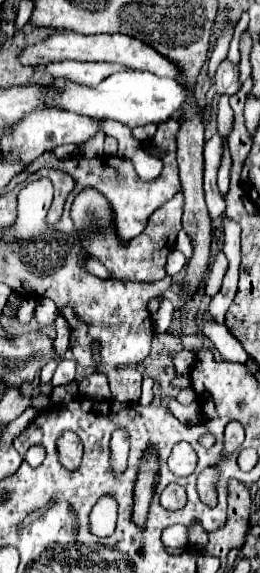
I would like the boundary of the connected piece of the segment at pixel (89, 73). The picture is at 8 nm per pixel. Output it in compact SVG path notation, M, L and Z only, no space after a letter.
M54 62L46 64L44 72L52 78L70 78L72 82L82 82L84 86L96 86L112 72L120 72L126 66L122 64L106 64L106 62Z

